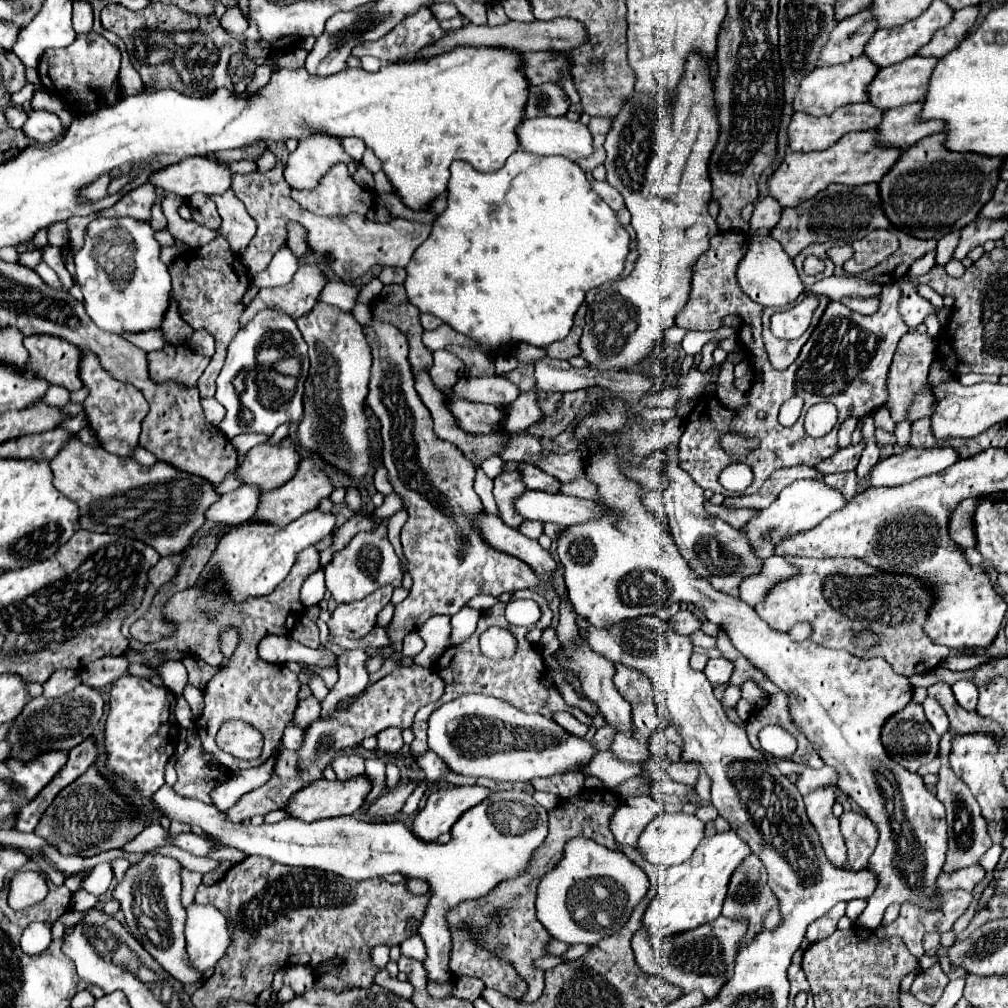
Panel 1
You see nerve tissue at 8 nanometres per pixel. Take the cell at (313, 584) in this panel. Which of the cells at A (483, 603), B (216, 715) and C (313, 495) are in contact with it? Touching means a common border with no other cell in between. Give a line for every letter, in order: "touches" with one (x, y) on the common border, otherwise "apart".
A: apart
B: touches (309, 575)
C: apart

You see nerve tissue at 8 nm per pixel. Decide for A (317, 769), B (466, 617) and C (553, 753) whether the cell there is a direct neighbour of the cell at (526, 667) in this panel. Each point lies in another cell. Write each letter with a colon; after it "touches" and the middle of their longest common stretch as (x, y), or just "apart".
A: touches (443, 680)
B: touches (470, 636)
C: touches (500, 699)

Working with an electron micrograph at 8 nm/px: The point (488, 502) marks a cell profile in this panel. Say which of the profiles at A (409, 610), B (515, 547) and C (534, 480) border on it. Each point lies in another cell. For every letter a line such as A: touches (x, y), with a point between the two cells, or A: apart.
A: touches (476, 493)
B: touches (492, 514)
C: apart

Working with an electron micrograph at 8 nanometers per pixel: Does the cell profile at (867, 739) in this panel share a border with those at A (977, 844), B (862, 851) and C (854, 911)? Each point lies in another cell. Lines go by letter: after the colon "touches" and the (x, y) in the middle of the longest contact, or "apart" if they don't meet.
A: touches (947, 830)
B: touches (877, 839)
C: touches (862, 912)

